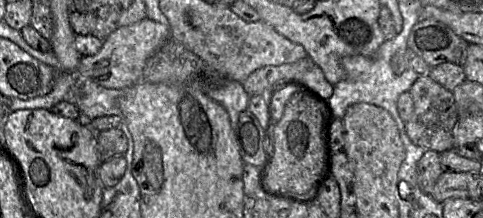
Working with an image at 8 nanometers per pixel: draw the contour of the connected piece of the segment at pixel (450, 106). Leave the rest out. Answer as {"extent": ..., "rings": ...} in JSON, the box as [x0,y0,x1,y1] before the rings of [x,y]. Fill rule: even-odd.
{"extent":[405,74,460,153],"rings":[[[428,74],[421,75],[409,91],[413,97],[414,111],[406,121],[405,129],[411,141],[438,153],[454,149],[454,129],[460,115],[453,91],[446,89]]]}

